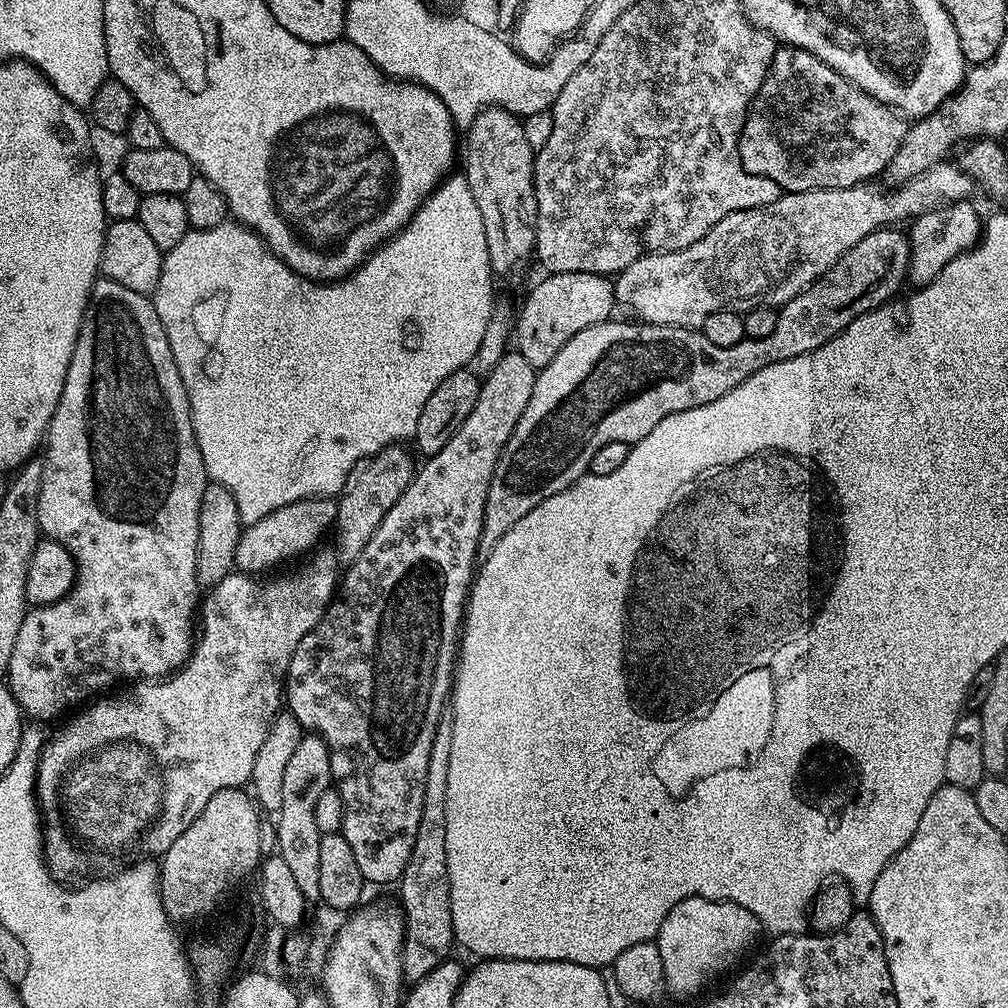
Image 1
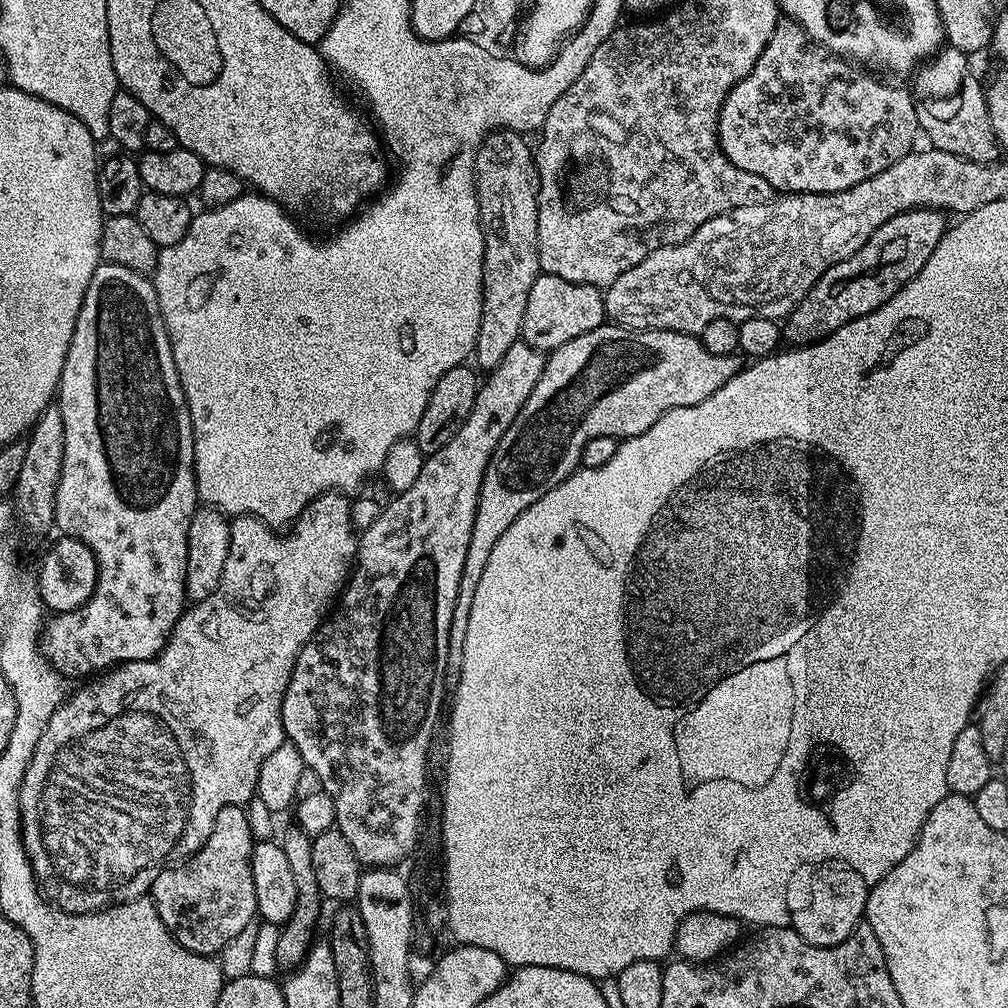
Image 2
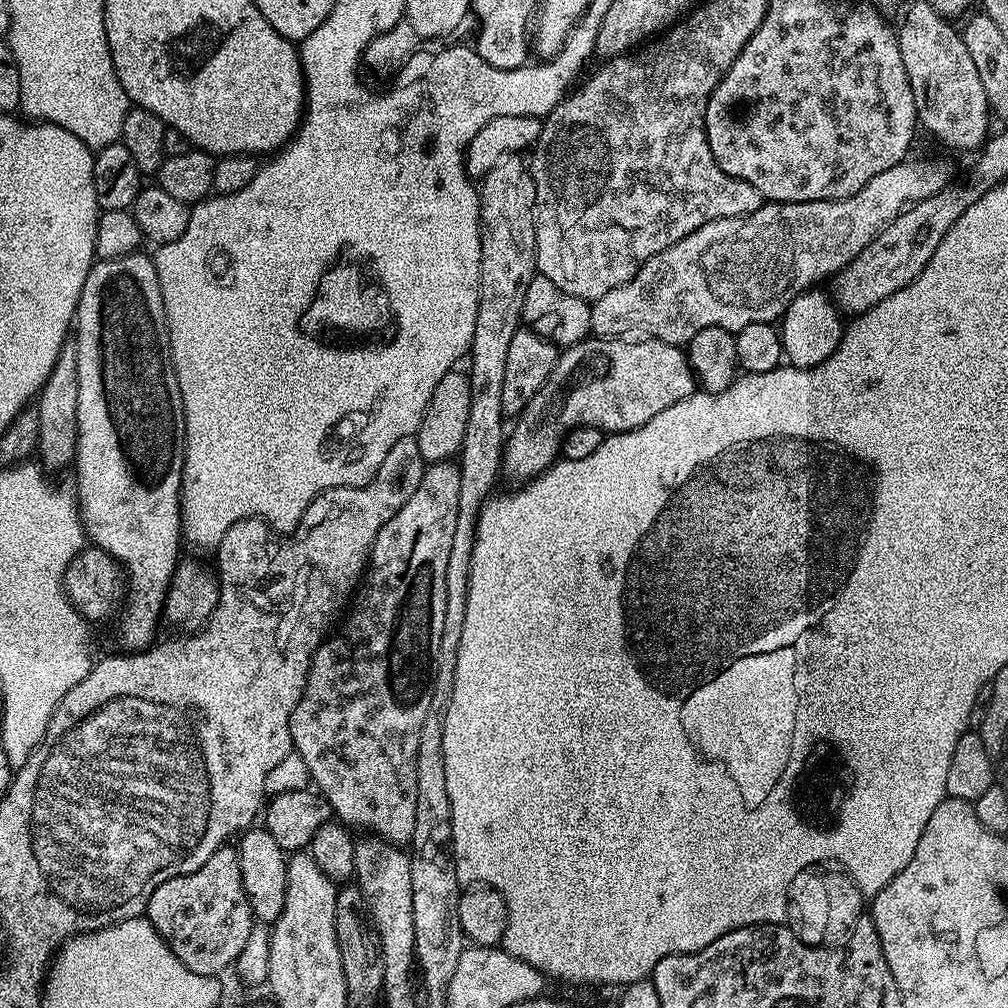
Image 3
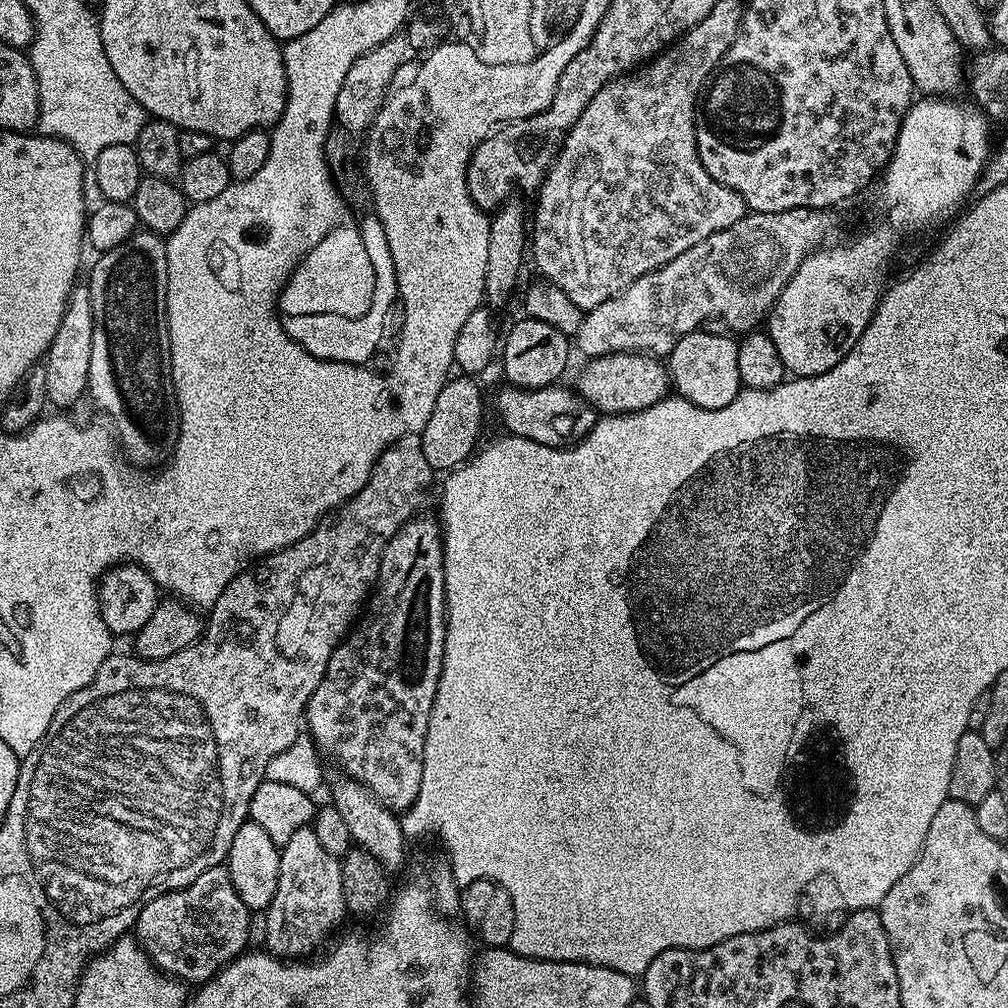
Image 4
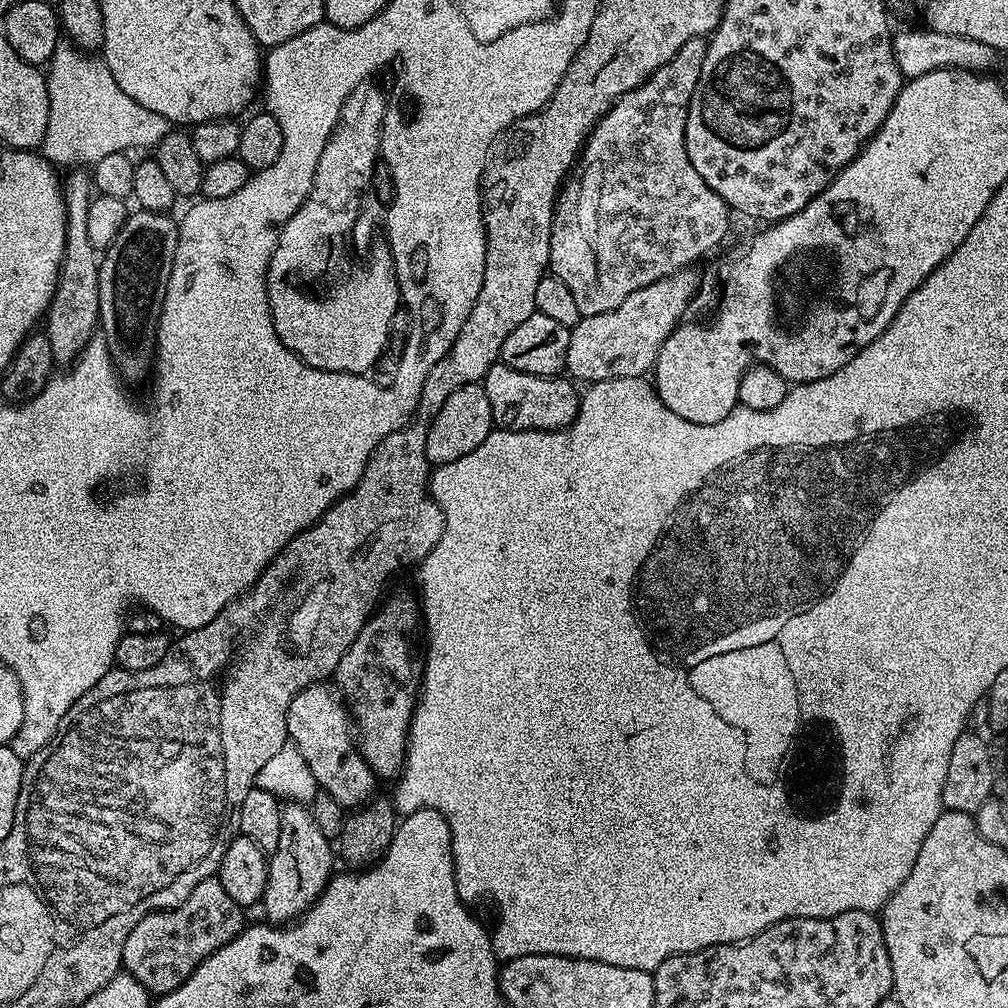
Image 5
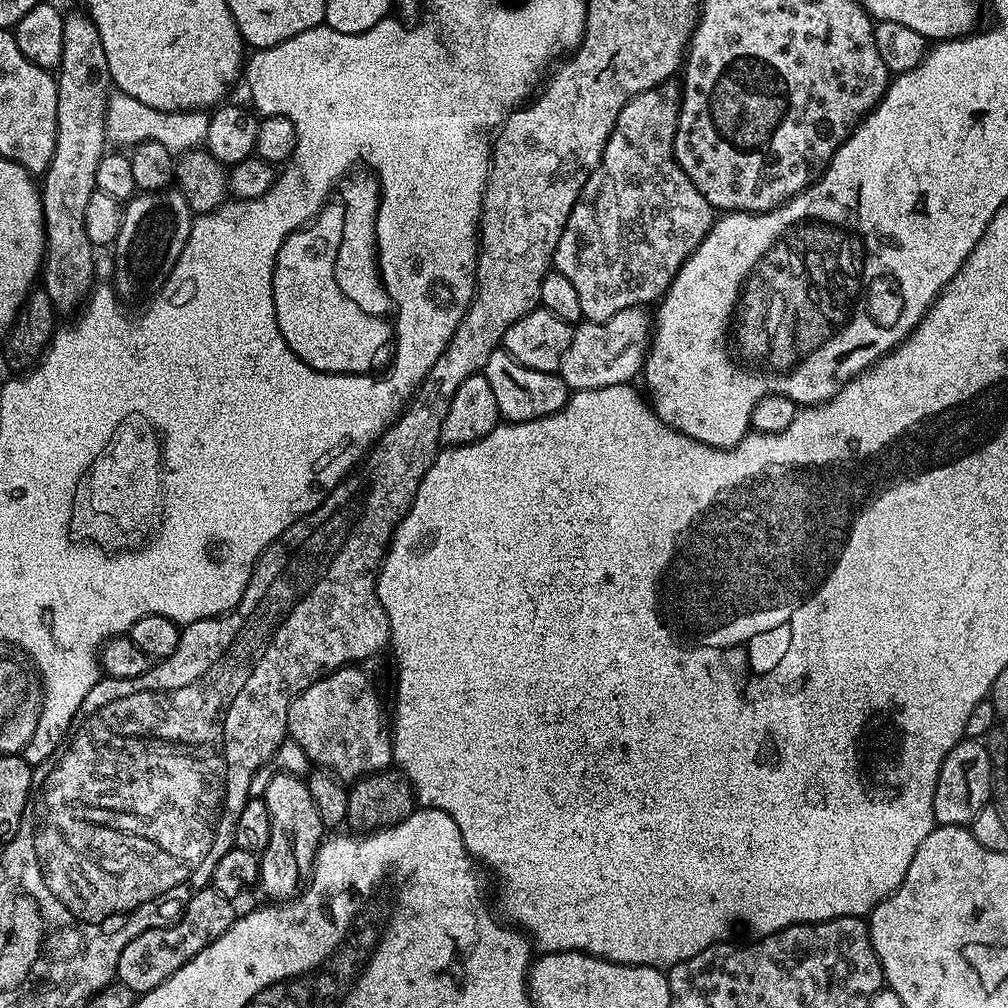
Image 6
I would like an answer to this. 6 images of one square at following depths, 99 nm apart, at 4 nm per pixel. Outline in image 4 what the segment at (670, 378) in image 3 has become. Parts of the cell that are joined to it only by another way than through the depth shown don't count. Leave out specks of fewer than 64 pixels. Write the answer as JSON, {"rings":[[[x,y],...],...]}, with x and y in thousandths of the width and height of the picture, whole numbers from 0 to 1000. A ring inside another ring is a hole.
{"rings":[[[611,349],[607,353],[592,353],[584,356],[583,361],[575,369],[575,374],[569,380],[570,388],[576,395],[586,401],[595,411],[614,411],[617,409],[632,409],[649,403],[654,397],[660,396],[665,389],[665,374],[662,364],[652,354],[638,349]]]}

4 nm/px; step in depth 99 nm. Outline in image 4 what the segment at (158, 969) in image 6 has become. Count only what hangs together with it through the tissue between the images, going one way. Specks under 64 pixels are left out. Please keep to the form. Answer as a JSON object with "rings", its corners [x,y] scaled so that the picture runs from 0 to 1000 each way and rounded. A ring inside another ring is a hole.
{"rings":[[[211,857],[208,863],[196,865],[184,881],[162,885],[157,891],[143,898],[133,918],[133,929],[143,945],[163,967],[187,978],[197,978],[212,971],[228,953],[247,939],[246,912],[246,900],[240,895],[240,891],[236,891],[236,883],[232,883],[232,875],[228,875],[225,860],[222,857]]]}

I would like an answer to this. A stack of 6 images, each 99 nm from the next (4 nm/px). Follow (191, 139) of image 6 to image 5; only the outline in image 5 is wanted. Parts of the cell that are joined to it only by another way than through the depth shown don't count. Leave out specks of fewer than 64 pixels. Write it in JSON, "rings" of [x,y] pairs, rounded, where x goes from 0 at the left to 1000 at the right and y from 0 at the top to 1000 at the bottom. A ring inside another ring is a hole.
{"rings":[[[60,46],[52,59],[46,64],[46,78],[48,81],[48,104],[50,113],[46,121],[46,133],[42,144],[42,151],[53,164],[71,163],[76,159],[76,164],[93,165],[105,157],[105,153],[131,149],[127,147],[154,148],[161,137],[165,137],[169,130],[169,124],[161,113],[153,113],[153,109],[145,109],[133,97],[125,93],[113,81],[106,63],[102,59],[93,57],[91,54],[81,54],[80,49],[74,46]]]}

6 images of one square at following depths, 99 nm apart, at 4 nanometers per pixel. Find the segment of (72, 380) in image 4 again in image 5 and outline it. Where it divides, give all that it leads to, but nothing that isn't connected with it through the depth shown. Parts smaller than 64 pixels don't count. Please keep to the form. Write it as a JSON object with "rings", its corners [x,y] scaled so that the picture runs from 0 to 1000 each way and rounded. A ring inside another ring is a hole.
{"rings":[[[71,169],[62,179],[63,192],[64,236],[63,255],[56,276],[56,287],[48,301],[42,328],[50,335],[52,356],[57,362],[67,363],[96,332],[99,320],[99,260],[97,248],[89,240],[85,225],[85,212],[89,212],[89,200],[93,193],[90,174],[83,169]]]}

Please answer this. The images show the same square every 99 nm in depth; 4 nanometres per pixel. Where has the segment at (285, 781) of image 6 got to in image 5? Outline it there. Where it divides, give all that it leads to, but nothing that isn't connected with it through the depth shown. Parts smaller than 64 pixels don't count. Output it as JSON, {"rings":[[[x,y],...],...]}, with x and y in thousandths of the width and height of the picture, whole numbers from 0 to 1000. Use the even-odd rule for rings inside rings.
{"rings":[[[286,796],[279,801],[278,811],[280,812],[280,827],[276,831],[276,843],[269,846],[266,854],[266,874],[262,884],[260,902],[267,914],[270,915],[290,915],[302,908],[309,901],[312,894],[321,885],[321,880],[331,868],[329,862],[329,849],[331,853],[331,841],[327,838],[326,830],[315,823],[314,817],[310,811],[309,801],[298,796]]]}

